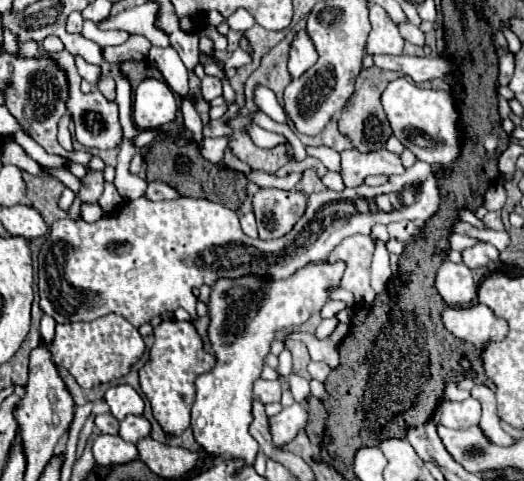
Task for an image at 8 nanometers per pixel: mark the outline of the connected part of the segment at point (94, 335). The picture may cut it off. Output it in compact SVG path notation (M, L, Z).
M112 313L96 321L56 325L56 337L50 349L52 359L58 367L68 369L84 389L92 389L100 383L108 383L126 375L130 371L130 365L142 357L144 341L134 325L130 325L124 317Z

